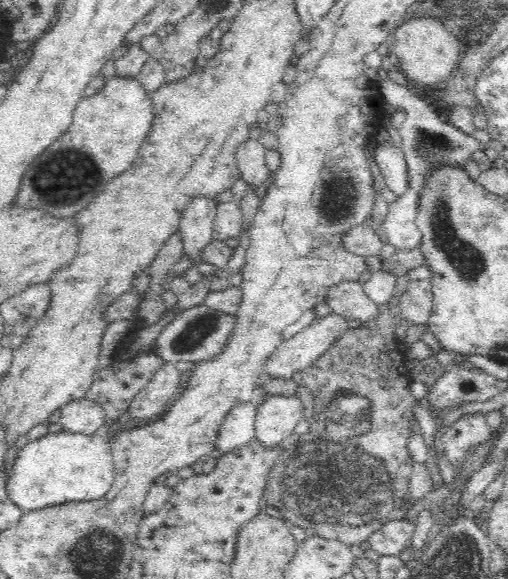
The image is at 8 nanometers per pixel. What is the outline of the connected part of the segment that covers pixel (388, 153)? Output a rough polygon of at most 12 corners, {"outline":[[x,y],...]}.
{"outline":[[393,142],[377,145],[374,160],[398,198],[408,188],[407,162]]}

